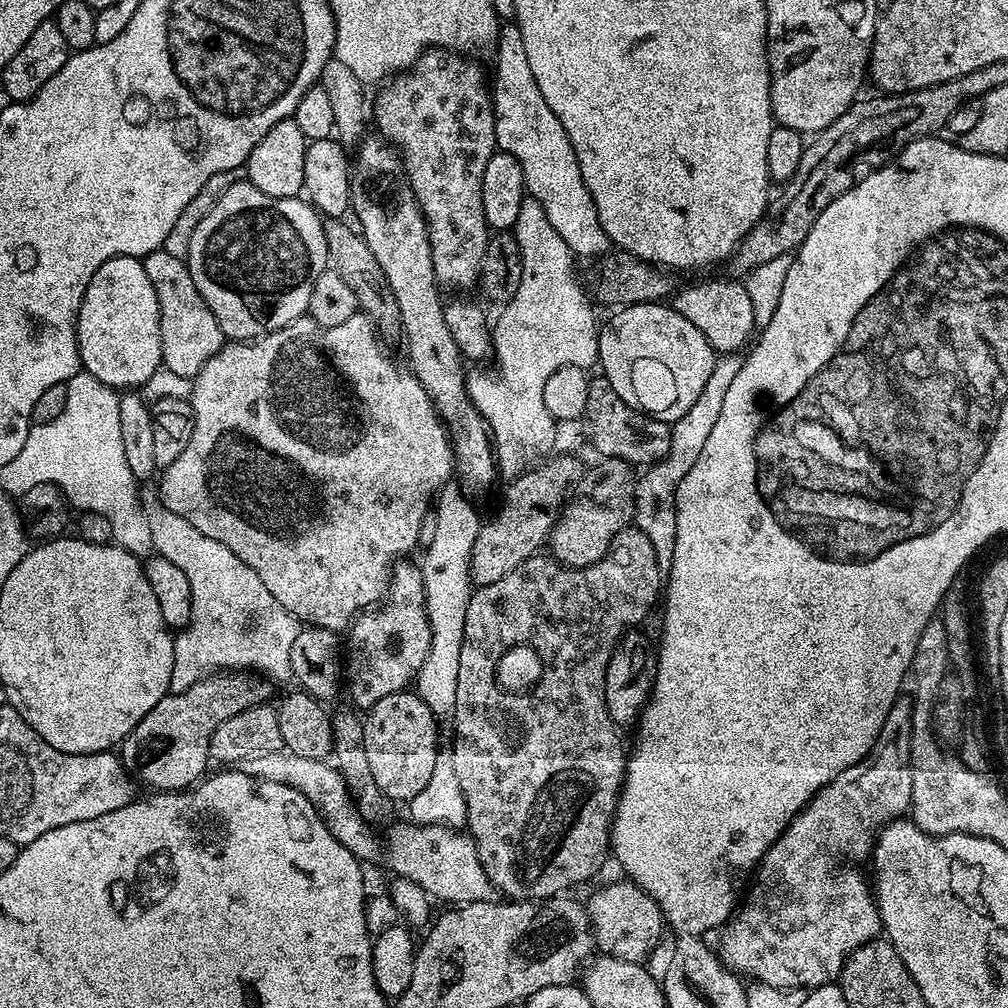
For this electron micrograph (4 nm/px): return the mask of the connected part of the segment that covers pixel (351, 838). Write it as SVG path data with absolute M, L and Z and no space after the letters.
M281 750L241 760L238 768L247 776L253 776L266 782L285 784L306 794L306 798L316 807L320 817L334 834L334 838L338 838L338 842L342 842L342 846L346 846L346 850L353 852L361 861L367 862L376 852L376 840L368 833L369 825L356 808L356 801L352 799L352 793L348 791L348 784L339 767L332 765L331 768L328 764L330 763L324 760L300 758L292 752Z

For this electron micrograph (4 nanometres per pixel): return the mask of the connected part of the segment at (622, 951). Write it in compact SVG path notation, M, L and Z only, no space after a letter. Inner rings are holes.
M627 878L619 879L598 889L586 900L594 944L603 955L613 956L622 962L644 964L652 947L659 942L660 935L666 932L664 916L658 905L637 884Z

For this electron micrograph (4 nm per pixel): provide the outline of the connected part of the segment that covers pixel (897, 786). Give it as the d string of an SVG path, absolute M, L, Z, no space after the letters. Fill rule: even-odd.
M901 694L896 697L894 706L890 706L890 714L886 714L886 722L882 722L882 730L878 734L878 738L874 742L874 746L869 750L868 757L861 760L847 773L846 778L837 778L831 780L830 783L821 791L813 796L808 807L800 813L799 816L792 819L782 835L772 843L770 850L764 855L763 860L758 865L758 871L755 873L754 881L756 885L752 889L747 889L746 895L742 900L742 907L735 913L734 919L727 925L728 933L720 940L720 948L718 947L718 957L720 963L728 969L729 972L735 974L743 974L753 976L753 981L765 984L771 988L782 988L785 990L811 990L820 988L824 984L833 983L839 977L842 966L846 962L846 958L858 946L862 946L866 942L877 939L881 935L882 925L880 922L880 912L876 908L873 889L864 881L864 872L860 867L869 863L872 849L876 843L876 837L881 828L885 824L892 823L893 820L899 820L912 807L912 787L916 781L916 777L912 775L912 717L914 715L914 707L912 708L912 700L907 694Z

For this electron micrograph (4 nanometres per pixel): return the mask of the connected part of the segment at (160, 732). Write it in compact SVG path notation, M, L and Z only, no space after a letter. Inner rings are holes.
M220 670L205 676L203 680L194 682L194 686L186 690L169 692L160 699L158 706L154 706L154 710L150 710L150 714L146 714L146 718L142 718L142 722L138 722L138 726L134 726L131 734L126 737L123 744L119 745L118 755L129 773L141 785L149 784L152 787L149 789L156 792L191 789L205 775L204 767L210 764L208 743L214 730L218 730L218 726L222 726L226 718L232 718L234 714L255 704L271 701L273 699L271 686L273 687L263 675L252 670Z

